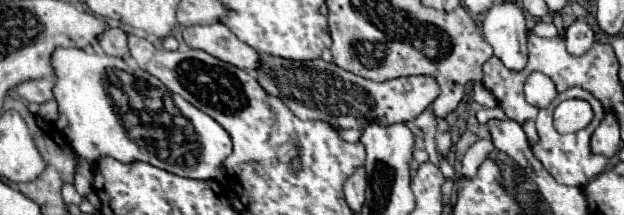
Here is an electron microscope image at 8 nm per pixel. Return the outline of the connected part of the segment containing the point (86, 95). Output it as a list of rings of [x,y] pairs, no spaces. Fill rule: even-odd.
[[[57,48],[51,56],[55,68],[55,100],[59,104],[57,128],[63,132],[67,144],[75,150],[77,156],[89,164],[99,162],[105,156],[111,156],[123,164],[147,162],[171,174],[193,178],[193,180],[225,180],[223,160],[231,154],[231,138],[211,116],[183,100],[179,94],[169,92],[155,76],[149,72],[129,68],[121,58],[107,54],[87,52],[79,48]]]

